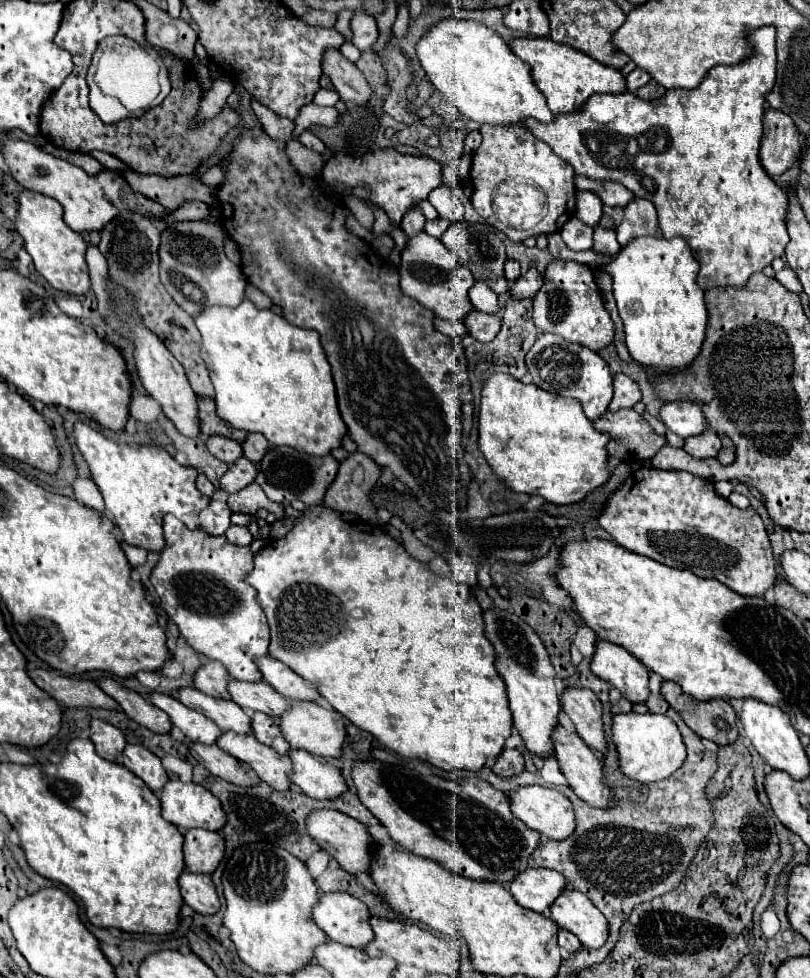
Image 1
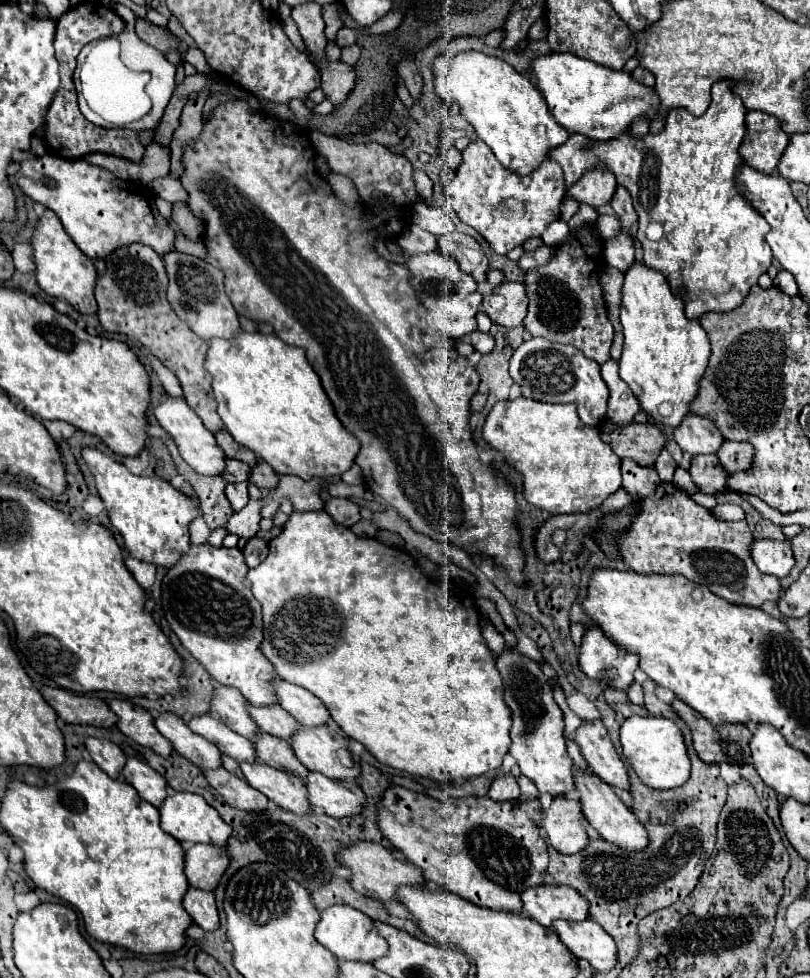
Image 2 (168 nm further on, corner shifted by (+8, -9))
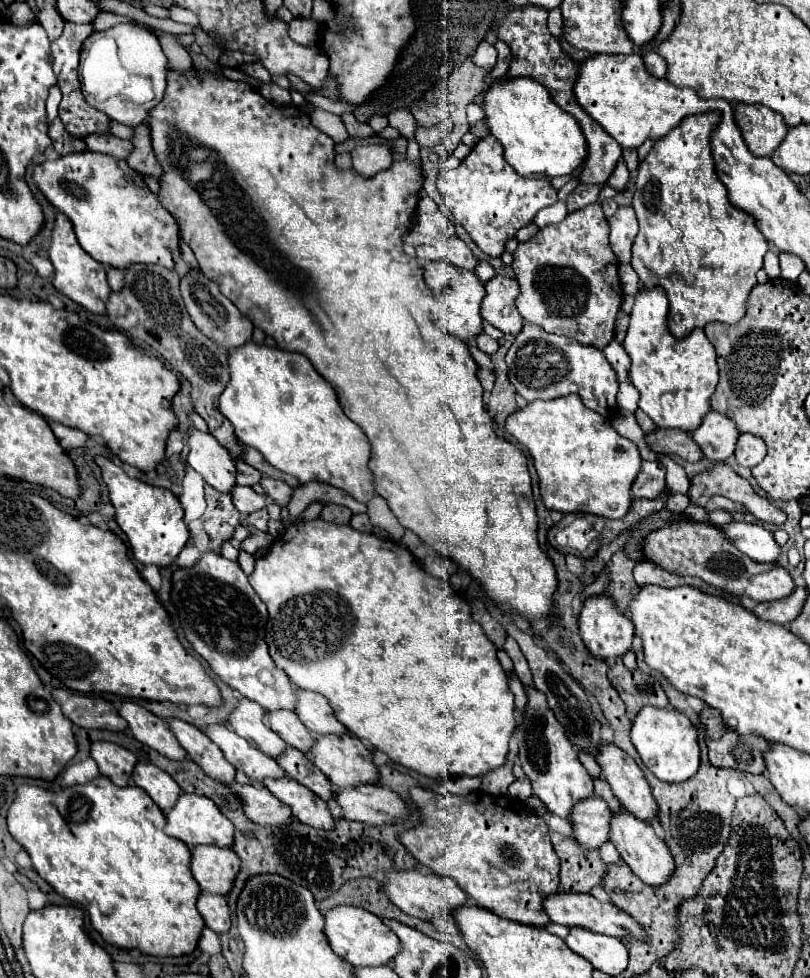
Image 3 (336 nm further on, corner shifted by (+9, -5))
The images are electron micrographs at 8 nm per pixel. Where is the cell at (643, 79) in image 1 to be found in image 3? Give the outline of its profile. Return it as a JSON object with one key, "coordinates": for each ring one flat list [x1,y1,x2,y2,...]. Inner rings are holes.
{"coordinates":[[655,50,647,52,647,54,643,56,643,60,645,60,647,70,649,70,653,76,657,76,657,78,665,78,665,74,667,74,667,62,663,62,663,58,661,58]]}

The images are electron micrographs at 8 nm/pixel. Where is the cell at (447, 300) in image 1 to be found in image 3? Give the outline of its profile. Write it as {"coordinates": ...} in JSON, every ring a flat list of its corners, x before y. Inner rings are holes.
{"coordinates":[[439,260,439,262,431,262,425,266,425,282,431,288,433,296,441,304,449,306,449,322,441,322,441,326,447,332,461,338,463,342,467,342,467,340,471,340,483,332,483,318,479,314,479,308,481,308,481,300,485,296,485,288,483,288,483,284,475,272,459,270,451,262]]}

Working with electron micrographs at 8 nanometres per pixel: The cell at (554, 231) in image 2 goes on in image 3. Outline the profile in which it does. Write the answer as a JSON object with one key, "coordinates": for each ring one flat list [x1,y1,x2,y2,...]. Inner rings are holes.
{"coordinates":[[557,200,553,206,547,206,543,210,539,210,533,218,533,222,539,226,539,228,545,228,549,224,559,224,563,218,567,216,567,208,565,208,565,202,563,200]]}

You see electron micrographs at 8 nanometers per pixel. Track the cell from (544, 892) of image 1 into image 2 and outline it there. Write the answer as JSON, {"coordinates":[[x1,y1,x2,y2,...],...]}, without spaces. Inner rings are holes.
{"coordinates":[[532,886,522,892,522,912,534,922,550,928,554,920,588,918,588,902,570,886]]}

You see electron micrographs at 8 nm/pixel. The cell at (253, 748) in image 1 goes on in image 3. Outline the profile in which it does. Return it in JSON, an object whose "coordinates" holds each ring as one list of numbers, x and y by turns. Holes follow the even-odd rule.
{"coordinates":[[291,778,281,780,263,780,263,786,269,788,283,804,287,804,293,810,293,818,321,830,333,830,335,820,327,808,327,802,323,802,317,794,303,788,299,782]]}

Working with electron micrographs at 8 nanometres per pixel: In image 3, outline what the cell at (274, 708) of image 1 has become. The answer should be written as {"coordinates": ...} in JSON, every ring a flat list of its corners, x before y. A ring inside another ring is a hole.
{"coordinates":[[277,710,267,714,267,722,271,724,271,730,277,732,291,748,301,750,303,754,309,754,315,738,313,734,303,726,303,722,297,718,295,712,289,710]]}

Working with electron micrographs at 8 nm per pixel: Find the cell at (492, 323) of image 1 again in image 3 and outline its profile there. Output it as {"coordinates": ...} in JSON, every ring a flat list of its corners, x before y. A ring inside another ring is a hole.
{"coordinates":[[479,334,479,336,477,336,477,346,479,346,485,354,489,354,489,356,499,350,499,342,493,340,493,338,489,338,489,336,485,336,485,334]]}

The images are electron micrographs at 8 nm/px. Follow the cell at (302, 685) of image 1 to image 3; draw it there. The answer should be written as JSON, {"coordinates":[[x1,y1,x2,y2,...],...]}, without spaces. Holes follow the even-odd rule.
{"coordinates":[[297,692,297,716,313,734,347,734,347,728,341,726,329,706,329,702,317,692]]}

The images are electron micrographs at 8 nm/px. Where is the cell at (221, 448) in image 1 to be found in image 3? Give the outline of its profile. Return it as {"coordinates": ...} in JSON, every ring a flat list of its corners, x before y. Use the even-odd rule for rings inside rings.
{"coordinates":[[243,460,237,462,237,484,241,484,241,486,253,486,253,484,257,484,261,478,263,478,263,472,255,470,253,466,249,466,249,464,243,462]]}

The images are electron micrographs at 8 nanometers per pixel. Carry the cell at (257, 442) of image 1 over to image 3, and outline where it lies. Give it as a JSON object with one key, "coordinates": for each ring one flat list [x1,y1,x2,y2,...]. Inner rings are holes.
{"coordinates":[[265,476,265,478,261,480,261,486,263,486,265,494,267,494,277,506,285,508,285,506,289,504,293,490,291,490,283,480,273,480,273,478,267,478,267,476]]}

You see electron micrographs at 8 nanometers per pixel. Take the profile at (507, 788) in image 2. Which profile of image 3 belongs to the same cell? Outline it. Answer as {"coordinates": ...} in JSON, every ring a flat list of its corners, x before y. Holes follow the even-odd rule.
{"coordinates":[[515,780,511,786,509,786,509,794,513,798,519,798,519,800,527,800,531,796,531,784,527,780]]}

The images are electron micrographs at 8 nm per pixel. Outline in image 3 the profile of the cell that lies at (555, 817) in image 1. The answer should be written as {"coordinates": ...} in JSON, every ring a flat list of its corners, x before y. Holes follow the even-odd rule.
{"coordinates":[[587,798,573,808,573,836,585,848,601,848,609,840,611,810,603,798]]}

